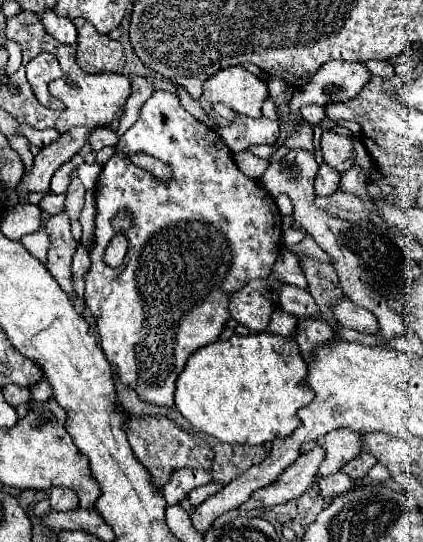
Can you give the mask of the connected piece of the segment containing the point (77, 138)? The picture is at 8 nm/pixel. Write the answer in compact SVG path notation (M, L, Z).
M72 129L70 133L62 135L58 141L42 147L42 151L34 157L32 169L24 171L24 177L20 179L20 185L16 187L18 193L36 193L36 191L50 191L50 179L54 171L70 161L80 147L84 147L88 135L92 129Z

